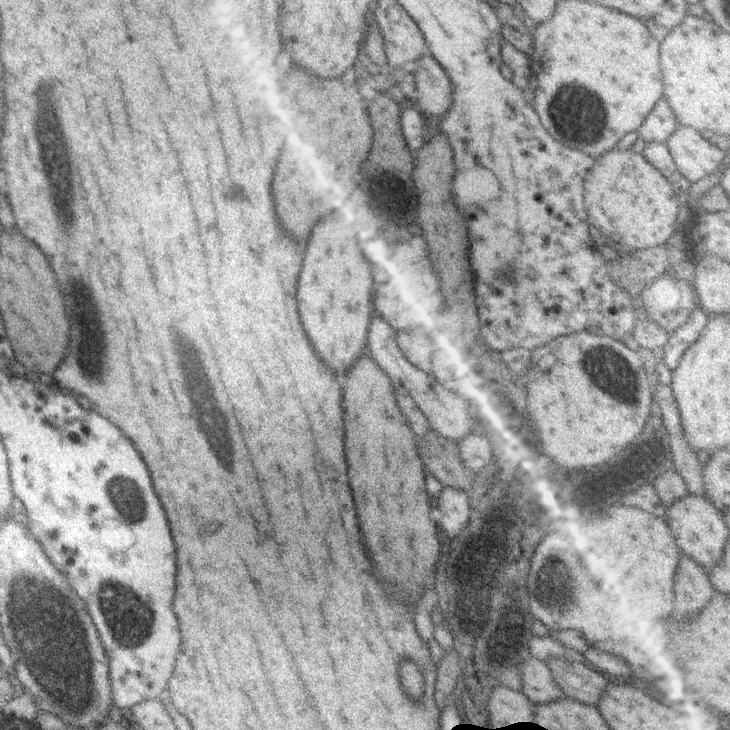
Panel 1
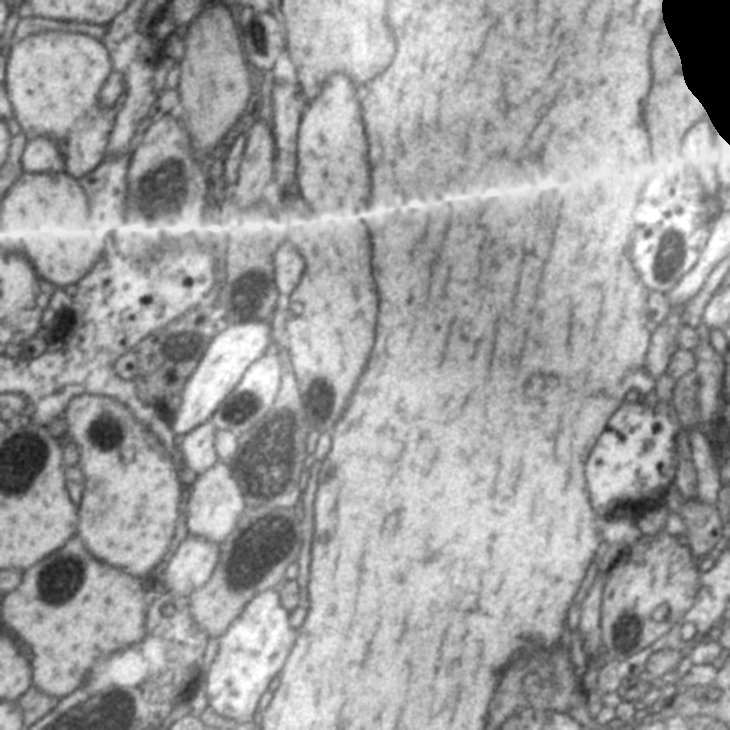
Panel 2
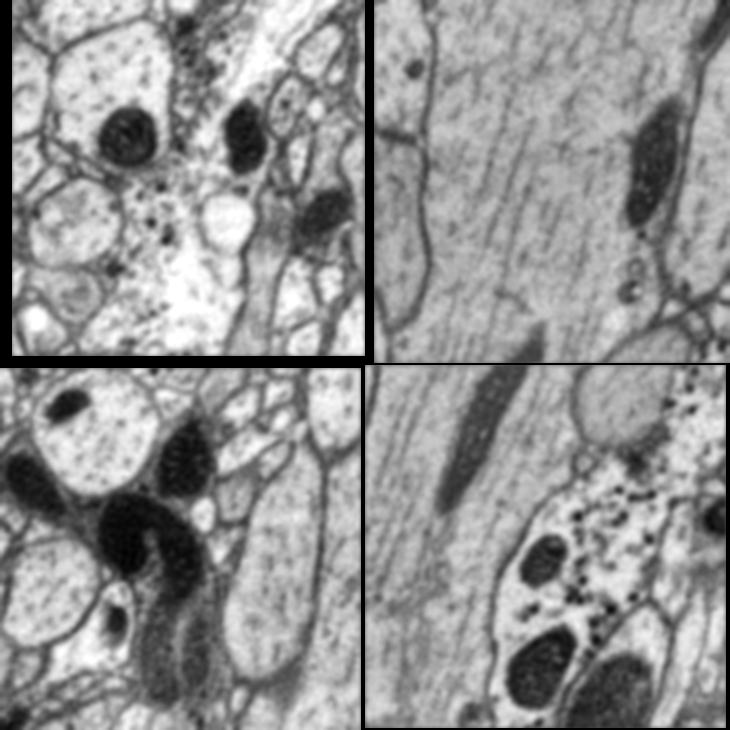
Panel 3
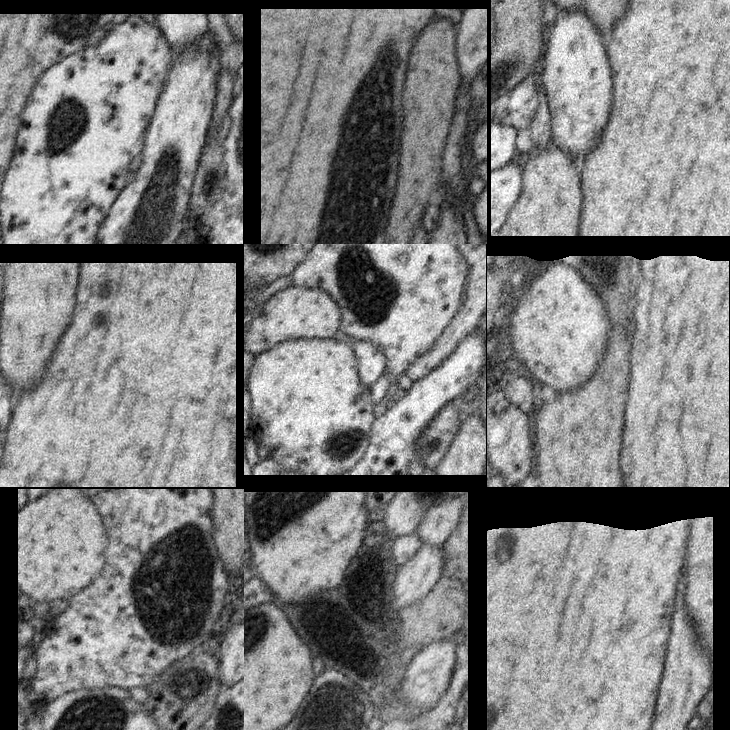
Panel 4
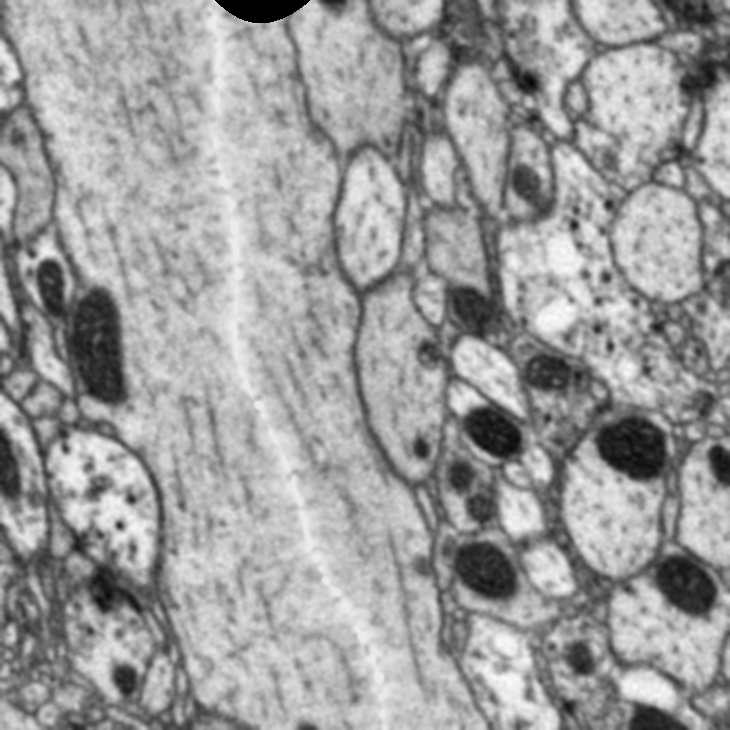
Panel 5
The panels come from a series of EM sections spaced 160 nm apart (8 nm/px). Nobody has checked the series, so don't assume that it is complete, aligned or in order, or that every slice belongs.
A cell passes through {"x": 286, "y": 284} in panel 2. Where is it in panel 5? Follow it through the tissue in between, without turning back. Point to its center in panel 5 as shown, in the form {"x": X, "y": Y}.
{"x": 428, "y": 293}

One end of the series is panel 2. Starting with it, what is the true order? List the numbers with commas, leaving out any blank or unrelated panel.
2, 5, 4, 1, 3

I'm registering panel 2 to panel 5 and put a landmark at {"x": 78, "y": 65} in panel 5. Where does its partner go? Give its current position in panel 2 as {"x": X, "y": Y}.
{"x": 616, "y": 29}

